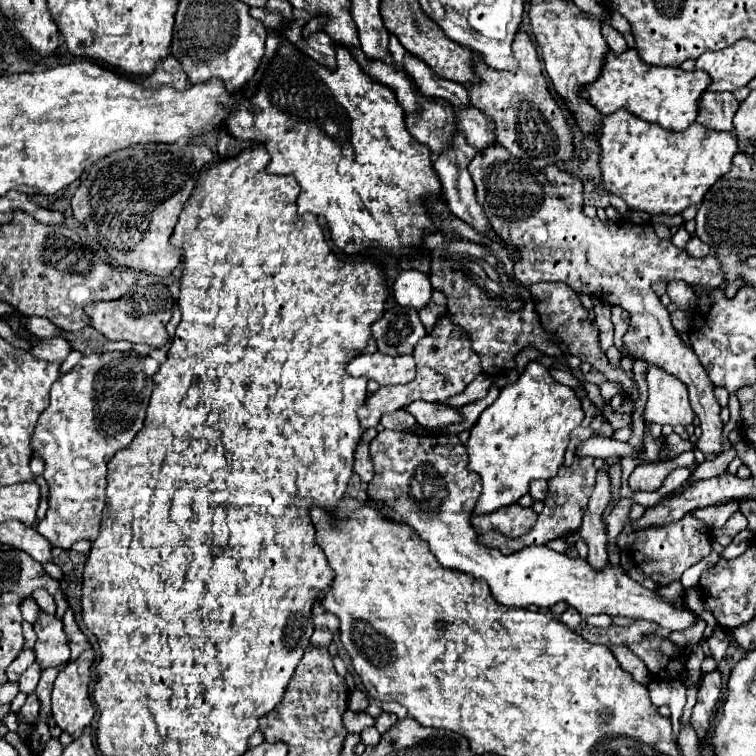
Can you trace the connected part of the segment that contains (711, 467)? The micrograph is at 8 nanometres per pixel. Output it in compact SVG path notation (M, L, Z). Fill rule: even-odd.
M729 448L729 450L723 452L721 456L699 464L699 470L691 476L691 480L701 480L701 478L711 478L711 476L715 476L715 474L725 474L729 462L731 462L735 456L737 456L737 454L735 454L735 448Z

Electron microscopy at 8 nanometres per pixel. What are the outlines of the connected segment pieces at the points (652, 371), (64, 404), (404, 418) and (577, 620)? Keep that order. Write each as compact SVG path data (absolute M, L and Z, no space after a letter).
M649 364L645 370L647 382L647 404L643 410L643 418L655 424L671 424L671 426L689 426L695 420L695 414L689 406L689 392L681 380L673 374L661 370L655 364Z
M109 352L93 354L81 358L65 376L61 376L51 388L51 404L41 412L37 426L31 436L33 456L45 462L43 478L49 484L49 510L45 518L37 524L37 532L43 534L57 548L71 548L79 540L93 542L99 534L101 512L105 508L105 474L107 462L115 452L131 444L135 434L143 426L147 404L151 400L153 376L157 374L159 364L137 352Z
M397 410L389 416L383 416L381 424L389 430L409 430L409 428L417 426L417 420L407 410Z
M565 610L565 612L561 614L561 622L575 630L575 628L583 622L583 616L581 616L581 614L577 614L577 610Z

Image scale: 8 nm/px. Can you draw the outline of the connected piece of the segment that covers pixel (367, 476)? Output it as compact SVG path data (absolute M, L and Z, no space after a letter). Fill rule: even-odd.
M359 442L355 450L355 472L363 482L369 482L373 478L373 464L369 458L369 446Z

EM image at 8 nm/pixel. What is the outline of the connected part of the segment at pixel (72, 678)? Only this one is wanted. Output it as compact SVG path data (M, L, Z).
M87 650L83 652L75 662L67 664L59 674L53 684L53 694L51 694L51 704L53 704L53 718L57 726L63 732L69 732L73 738L83 734L83 728L91 724L95 716L95 706L89 696L89 684L91 684L91 666L95 662L95 652Z

